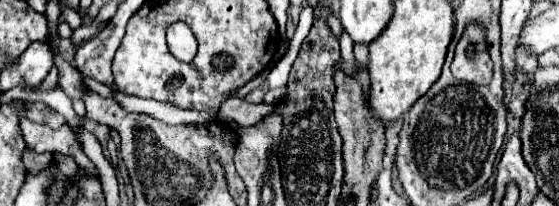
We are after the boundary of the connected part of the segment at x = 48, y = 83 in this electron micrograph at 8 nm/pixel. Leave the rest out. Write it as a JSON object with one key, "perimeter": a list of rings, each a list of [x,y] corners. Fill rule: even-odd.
{"perimeter":[[[54,66],[50,72],[48,72],[48,76],[42,80],[42,84],[38,84],[38,86],[24,86],[24,90],[56,90],[56,88],[60,88],[60,82],[58,82],[58,78],[60,78],[60,70],[58,70],[58,66]]]}

